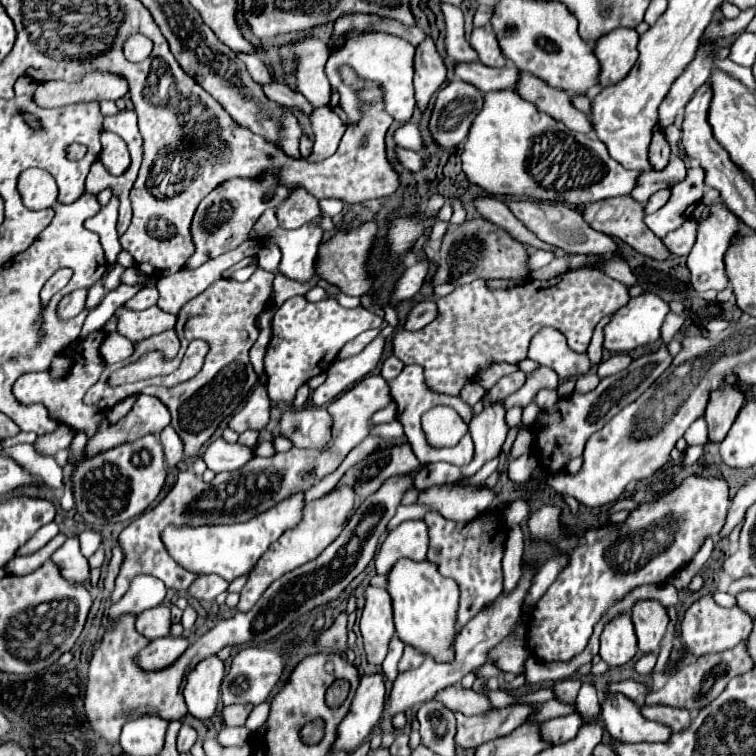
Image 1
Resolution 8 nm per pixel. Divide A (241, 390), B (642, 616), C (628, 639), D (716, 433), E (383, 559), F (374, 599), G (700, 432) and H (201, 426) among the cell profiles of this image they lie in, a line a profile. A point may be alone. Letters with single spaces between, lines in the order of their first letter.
A H
B
C
D
E
F
G

